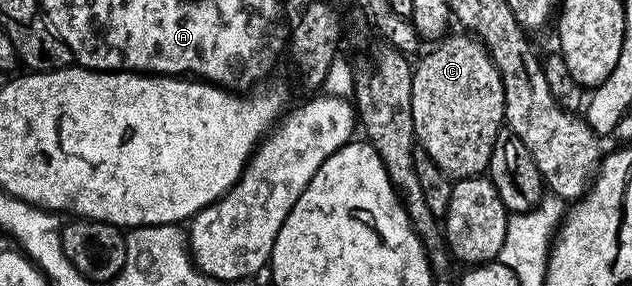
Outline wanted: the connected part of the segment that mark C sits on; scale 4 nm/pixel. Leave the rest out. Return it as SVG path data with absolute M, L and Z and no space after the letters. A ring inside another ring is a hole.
M454 34L444 36L442 40L432 47L435 48L432 52L427 52L420 58L419 64L417 60L411 74L413 78L413 126L415 127L415 139L418 147L423 148L425 154L429 154L429 158L433 158L433 162L446 176L451 177L452 181L467 180L470 176L482 176L490 169L491 155L498 145L501 129L505 124L505 94L503 93L503 83L497 66L491 60L491 55L485 50L485 46L480 40L476 40L470 34L459 35L463 36L454 36Z

